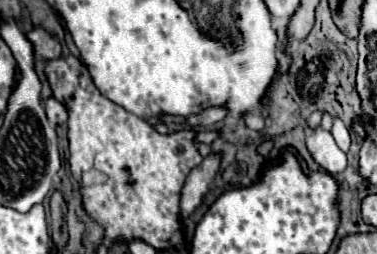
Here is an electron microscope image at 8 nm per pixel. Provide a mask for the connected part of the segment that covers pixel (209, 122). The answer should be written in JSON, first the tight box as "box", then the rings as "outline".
{"box":[187,106,229,128],"outline":[[[213,106],[213,108],[203,110],[201,114],[189,116],[187,122],[191,124],[191,128],[209,128],[209,126],[213,126],[215,122],[221,122],[227,114],[229,114],[229,110],[227,110],[225,106]]]}

